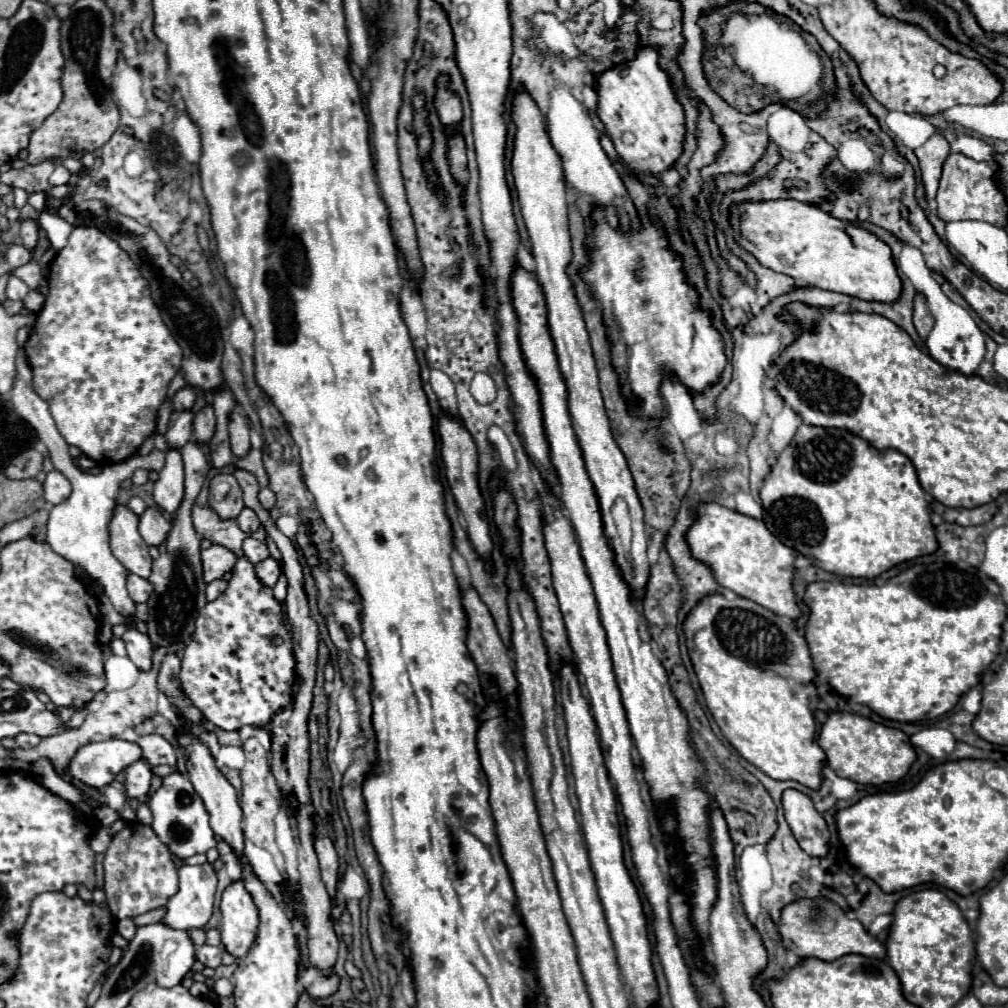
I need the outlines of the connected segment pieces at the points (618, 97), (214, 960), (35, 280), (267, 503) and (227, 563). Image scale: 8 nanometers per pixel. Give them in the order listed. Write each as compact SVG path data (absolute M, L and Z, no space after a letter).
M643 46L635 52L635 58L617 66L611 66L607 70L603 70L597 76L597 118L603 124L603 132L611 138L615 152L617 152L617 160L623 166L625 174L629 178L643 178L643 174L651 176L651 178L659 178L663 172L667 172L673 162L677 162L683 154L683 140L685 140L685 114L683 114L683 106L677 100L675 88L671 84L671 78L667 76L667 72L663 72L663 68L659 66L659 54L657 48L653 46Z
M209 944L201 946L201 948L197 950L197 960L199 960L201 964L205 964L207 968L217 968L217 966L221 964L219 948L217 948L217 946L209 946Z
M29 262L27 266L21 266L15 270L15 276L21 278L29 288L37 288L39 286L39 278L41 278L41 268L35 262Z
M261 488L259 500L261 500L261 504L263 504L267 510L273 510L273 508L277 506L277 496L275 496L275 492L273 492L271 488Z
M211 544L201 552L201 560L203 560L205 582L213 582L217 578L223 578L229 570L233 570L237 556L221 544Z

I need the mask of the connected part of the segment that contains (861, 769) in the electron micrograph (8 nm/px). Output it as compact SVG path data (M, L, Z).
M831 712L819 732L819 746L827 756L827 766L841 778L859 784L887 784L901 780L913 762L917 752L909 736L899 728L889 728L885 724L873 722L871 718L857 716L851 712Z

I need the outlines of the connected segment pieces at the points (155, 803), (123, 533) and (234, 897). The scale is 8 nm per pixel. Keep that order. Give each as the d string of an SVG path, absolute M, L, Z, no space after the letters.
M179 772L165 776L163 786L151 796L149 808L153 812L151 828L161 838L161 842L169 846L169 850L177 858L185 860L193 854L203 854L217 846L215 832L211 830L211 824L209 824L209 812L205 810L201 798L197 796L197 792L187 776L183 776Z
M117 504L109 522L109 540L113 556L133 574L147 578L151 570L151 556L145 540L137 530L137 514L127 506Z
M231 882L221 896L221 938L225 948L235 958L243 958L255 944L257 928L257 906L253 904L251 894L245 890L245 882Z

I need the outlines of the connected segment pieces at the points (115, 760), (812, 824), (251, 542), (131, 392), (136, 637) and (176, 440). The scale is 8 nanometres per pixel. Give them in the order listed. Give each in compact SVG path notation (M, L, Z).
M109 738L81 746L69 762L69 776L105 792L115 776L141 758L141 748L133 742Z
M785 790L783 794L783 810L789 828L793 830L799 846L817 858L825 858L829 854L831 834L823 816L815 810L809 796L797 790Z
M247 538L247 540L243 542L243 552L245 552L245 558L251 560L253 564L269 558L269 548L267 548L267 544L261 542L261 540L255 540L255 538Z
M79 226L71 232L67 246L61 252L57 252L57 256L53 258L53 262L49 266L49 296L47 296L45 306L39 310L37 320L33 324L33 330L31 330L31 336L29 336L29 342L25 344L27 360L29 360L29 366L33 370L33 390L43 400L49 402L49 412L51 412L57 428L59 428L59 434L65 438L65 442L69 446L77 446L85 456L89 456L91 460L95 460L101 466L123 462L123 460L131 458L139 450L139 446L145 442L145 438L153 434L155 420L157 420L157 410L167 396L167 388L169 388L171 378L181 368L181 348L177 346L169 328L163 324L163 320L159 316L159 310L153 304L153 300L149 298L145 286L147 286L145 278L141 276L141 272L137 270L137 266L133 264L129 254L125 254L117 246L117 242L113 242L109 236L101 234L99 230Z
M129 628L121 640L127 646L127 656L137 664L139 670L149 670L151 666L151 654L153 654L153 644L147 634L141 634L137 628Z
M173 412L165 438L171 448L181 448L185 442L189 442L189 438L193 438L193 412Z

